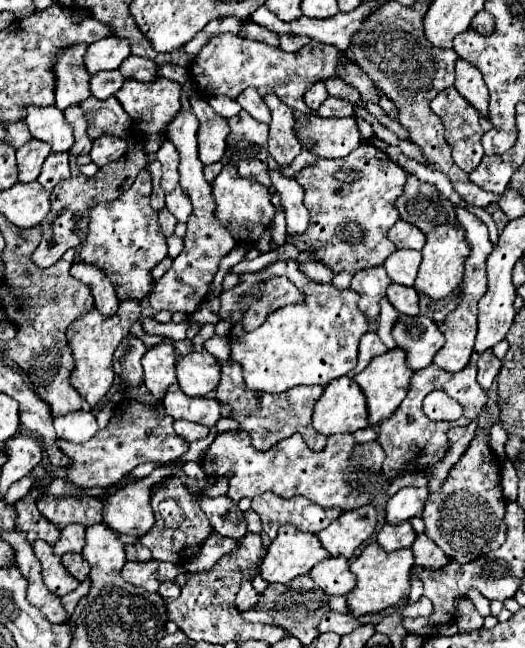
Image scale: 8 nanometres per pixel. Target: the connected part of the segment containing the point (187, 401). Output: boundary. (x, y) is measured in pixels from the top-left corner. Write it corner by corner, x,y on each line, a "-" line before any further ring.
178,384
168,388
162,404
166,408
166,414
170,414
174,420
190,420
190,422
196,422
208,428
216,426
216,422
222,418
218,400
190,398
182,394

